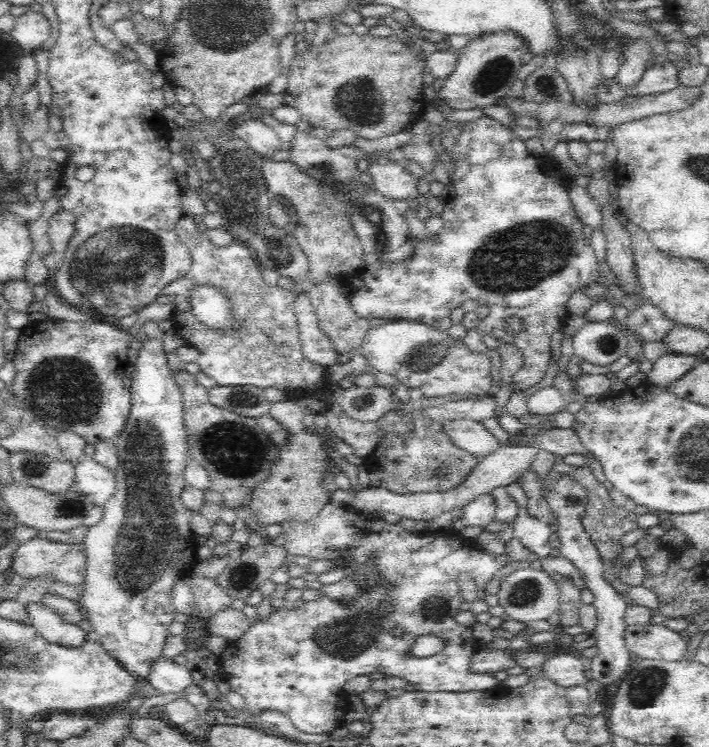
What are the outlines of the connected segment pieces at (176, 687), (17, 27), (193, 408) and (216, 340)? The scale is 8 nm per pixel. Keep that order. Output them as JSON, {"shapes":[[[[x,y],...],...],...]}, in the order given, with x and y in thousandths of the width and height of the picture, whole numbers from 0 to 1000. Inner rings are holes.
{"shapes":[[[[228,881],[216,893],[210,916],[226,930],[254,930],[272,916],[272,910],[260,890]]],[[[39,13],[20,23],[14,41],[17,51],[30,62],[34,70],[55,63],[72,44],[72,32],[63,19],[54,13]]],[[[254,495],[247,499],[248,511],[254,518],[261,544],[261,570],[267,586],[267,613],[289,627],[295,640],[295,651],[313,661],[319,679],[334,680],[348,677],[355,667],[355,656],[364,648],[381,640],[384,624],[398,613],[402,601],[394,598],[381,582],[371,576],[361,558],[340,556],[333,550],[302,544],[292,531],[292,519],[276,510],[274,499]]],[[[261,288],[251,299],[247,307],[252,323],[268,336],[269,357],[262,371],[245,375],[228,386],[228,395],[234,395],[237,406],[245,411],[238,428],[244,434],[244,444],[258,452],[279,469],[282,477],[278,479],[281,495],[305,509],[307,515],[337,515],[348,514],[362,517],[364,519],[386,518],[398,523],[423,522],[423,530],[432,522],[443,521],[447,529],[451,526],[451,506],[461,499],[460,491],[449,491],[434,485],[422,462],[422,442],[419,438],[419,423],[416,422],[415,406],[419,400],[410,388],[395,386],[391,382],[378,382],[367,368],[364,349],[358,343],[353,329],[329,321],[324,327],[306,331],[296,324],[292,315],[288,313],[285,301],[274,297],[272,289]],[[282,382],[299,382],[307,384],[324,400],[327,418],[340,426],[339,434],[333,435],[324,444],[302,442],[279,431],[271,420],[269,410],[265,407],[264,395],[267,388]]]]}

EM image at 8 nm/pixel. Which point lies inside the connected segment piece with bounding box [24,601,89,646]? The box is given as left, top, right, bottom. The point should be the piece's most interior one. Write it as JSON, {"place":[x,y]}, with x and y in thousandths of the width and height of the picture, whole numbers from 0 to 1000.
{"place":[65,833]}

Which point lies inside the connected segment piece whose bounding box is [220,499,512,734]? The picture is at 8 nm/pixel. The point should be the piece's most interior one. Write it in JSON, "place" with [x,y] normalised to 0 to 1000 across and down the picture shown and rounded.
{"place":[417,885]}

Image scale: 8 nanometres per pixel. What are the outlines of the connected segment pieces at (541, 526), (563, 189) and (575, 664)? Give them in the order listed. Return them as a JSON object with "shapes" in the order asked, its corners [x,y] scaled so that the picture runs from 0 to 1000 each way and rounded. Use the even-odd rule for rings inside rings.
{"shapes":[[[[732,681],[726,693],[722,715],[733,723],[736,731],[745,734],[759,750],[776,744],[784,724],[774,703],[748,689],[745,684],[736,685]]],[[[683,153],[666,163],[656,163],[643,169],[642,175],[643,187],[640,187],[640,195],[635,198],[630,205],[630,216],[640,218],[640,233],[638,246],[643,253],[643,264],[636,270],[630,270],[626,282],[622,288],[626,304],[615,313],[606,316],[605,321],[584,321],[584,337],[581,343],[570,345],[564,351],[547,351],[540,349],[536,355],[519,355],[509,371],[513,376],[512,386],[502,388],[496,396],[498,414],[505,416],[505,420],[518,427],[526,424],[539,426],[592,426],[598,430],[606,430],[606,432],[615,432],[618,438],[633,438],[635,419],[659,400],[673,400],[677,406],[685,406],[690,410],[688,420],[676,426],[673,432],[673,442],[685,443],[697,447],[697,450],[705,454],[705,458],[722,458],[728,461],[735,471],[738,471],[739,486],[732,497],[722,505],[721,518],[726,525],[755,517],[762,511],[770,498],[773,498],[773,490],[779,485],[779,450],[781,444],[790,442],[795,435],[795,431],[805,423],[801,418],[801,404],[807,399],[807,394],[818,388],[821,383],[827,383],[829,378],[838,378],[846,372],[846,359],[843,359],[843,339],[838,335],[835,323],[821,312],[822,301],[812,290],[808,270],[804,264],[804,249],[801,244],[795,241],[787,230],[781,226],[781,222],[776,220],[767,212],[759,212],[748,207],[740,195],[740,189],[725,177],[725,174],[714,171],[709,166],[705,166],[701,161],[691,158]],[[722,426],[732,428],[732,440],[717,440],[717,434]]],[[[800,873],[774,881],[769,888],[769,900],[788,918],[824,918],[828,916],[822,878],[810,878]]]]}

